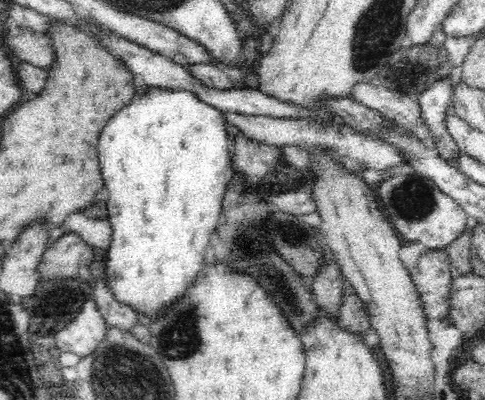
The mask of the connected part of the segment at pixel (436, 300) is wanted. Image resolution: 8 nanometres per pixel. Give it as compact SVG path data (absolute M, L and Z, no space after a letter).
M446 248L423 249L416 265L409 269L428 319L445 319L453 281L451 264Z

